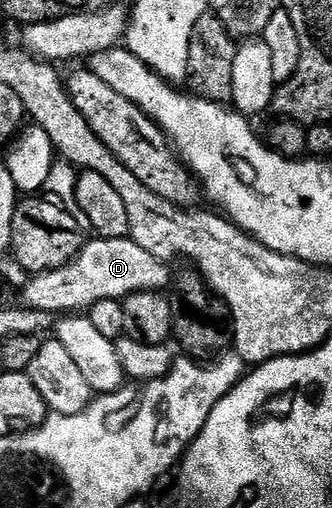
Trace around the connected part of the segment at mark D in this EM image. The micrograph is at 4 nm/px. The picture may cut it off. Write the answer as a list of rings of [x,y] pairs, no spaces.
[[[92,237],[83,249],[64,267],[33,274],[24,287],[23,306],[42,309],[53,315],[84,313],[98,301],[119,299],[123,301],[136,291],[164,291],[173,282],[173,272],[165,260],[153,257],[140,248],[130,237],[127,239],[101,239]]]

